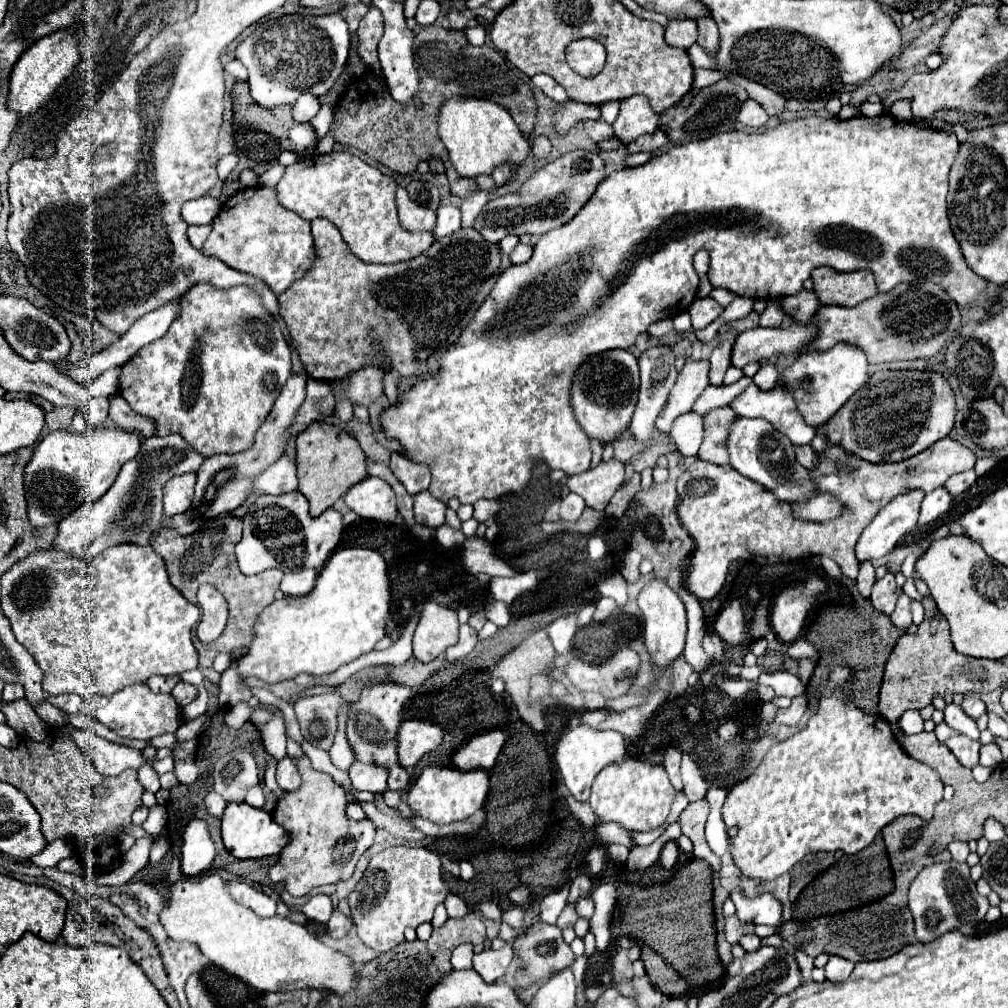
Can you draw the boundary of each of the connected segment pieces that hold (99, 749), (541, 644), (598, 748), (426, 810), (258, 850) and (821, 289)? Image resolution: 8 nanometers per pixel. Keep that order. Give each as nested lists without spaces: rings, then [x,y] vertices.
[[[65,726],[65,730],[71,732],[75,744],[95,762],[99,774],[103,776],[119,776],[127,768],[139,770],[141,766],[153,764],[153,760],[147,760],[141,750],[109,742],[89,730],[79,730],[71,726]]]
[[[541,630],[541,632],[531,634],[531,636],[529,636],[527,640],[523,640],[517,648],[513,648],[509,654],[505,654],[505,656],[493,666],[493,670],[491,670],[491,676],[493,676],[493,678],[501,678],[501,680],[505,682],[505,692],[507,692],[507,694],[511,696],[511,700],[515,702],[521,720],[527,722],[527,724],[529,724],[533,730],[537,730],[537,732],[541,732],[541,730],[545,728],[543,706],[541,706],[541,704],[533,704],[533,702],[529,700],[529,696],[527,696],[529,678],[531,678],[533,674],[539,674],[539,672],[551,668],[553,658],[555,658],[555,648],[553,648],[551,640],[549,640],[547,632]]]
[[[577,726],[577,728],[565,732],[561,736],[561,740],[557,744],[557,752],[555,752],[555,760],[561,770],[563,782],[569,788],[569,792],[573,794],[573,798],[579,802],[589,800],[593,778],[601,772],[601,768],[605,768],[607,764],[613,764],[613,762],[621,762],[625,756],[627,756],[625,736],[621,736],[615,730],[595,730],[589,726]]]
[[[429,766],[415,780],[407,796],[409,796],[409,806],[417,816],[423,816],[435,824],[451,824],[457,820],[465,820],[479,808],[483,808],[487,792],[489,792],[489,774],[485,770],[463,772],[459,768]]]
[[[227,804],[225,812],[221,816],[221,838],[225,848],[235,858],[263,858],[279,854],[281,848],[289,842],[287,832],[273,822],[271,814],[259,808],[253,808],[249,804]]]
[[[819,266],[811,272],[815,282],[815,294],[821,304],[835,306],[855,306],[877,294],[873,272],[855,270],[855,272],[837,272],[829,266]]]

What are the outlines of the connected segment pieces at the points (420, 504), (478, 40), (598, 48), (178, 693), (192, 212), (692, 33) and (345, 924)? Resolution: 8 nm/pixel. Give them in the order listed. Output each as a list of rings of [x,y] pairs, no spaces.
[[[427,490],[413,496],[413,512],[415,512],[417,524],[429,526],[429,528],[439,528],[445,522],[445,504],[433,498]]]
[[[475,26],[475,28],[467,28],[465,30],[465,34],[467,34],[467,40],[469,40],[469,44],[473,46],[483,46],[485,44],[485,28],[483,26]]]
[[[581,38],[567,46],[567,64],[581,76],[595,76],[605,66],[605,48],[601,42]]]
[[[179,682],[173,690],[171,690],[171,696],[177,700],[177,704],[181,706],[187,706],[195,696],[197,696],[197,688],[187,684],[187,682]]]
[[[201,196],[197,200],[183,204],[183,220],[187,224],[211,224],[217,212],[221,210],[221,202],[213,196]]]
[[[671,20],[665,28],[665,42],[671,46],[689,48],[697,42],[697,24],[695,20]]]
[[[335,908],[333,914],[331,914],[331,918],[329,918],[329,922],[327,922],[327,934],[331,938],[343,938],[349,932],[351,926],[353,926],[353,922],[343,912],[339,912]]]

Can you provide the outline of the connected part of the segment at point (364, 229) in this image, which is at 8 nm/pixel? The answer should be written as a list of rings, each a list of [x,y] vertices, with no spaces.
[[[333,150],[325,156],[305,156],[297,164],[287,166],[277,184],[279,202],[301,214],[305,220],[327,218],[341,232],[351,252],[363,262],[397,264],[411,260],[431,246],[431,232],[409,232],[401,228],[395,208],[395,180],[365,164],[351,152]]]

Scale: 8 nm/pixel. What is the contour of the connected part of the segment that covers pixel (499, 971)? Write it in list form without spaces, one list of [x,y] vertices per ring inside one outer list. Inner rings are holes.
[[[505,944],[501,950],[489,948],[489,950],[483,950],[481,954],[473,956],[473,970],[477,974],[481,974],[481,978],[487,984],[493,984],[505,974],[511,960],[513,960],[513,950],[511,950],[510,944]]]

